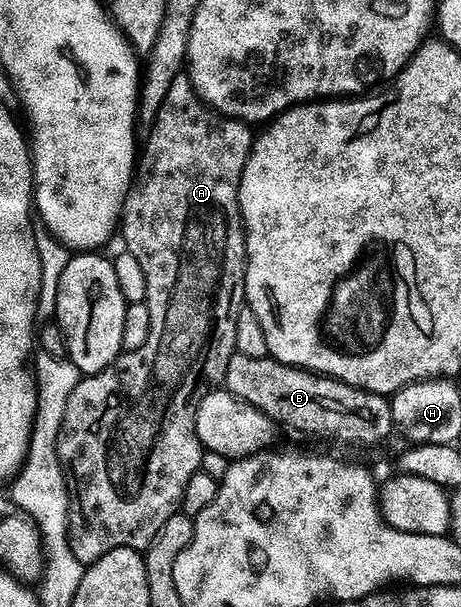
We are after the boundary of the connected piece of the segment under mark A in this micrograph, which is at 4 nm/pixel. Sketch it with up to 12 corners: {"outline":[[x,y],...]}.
{"outline":[[178,74],[122,209],[148,338],[56,436],[68,544],[145,551],[236,353],[251,127]]}

